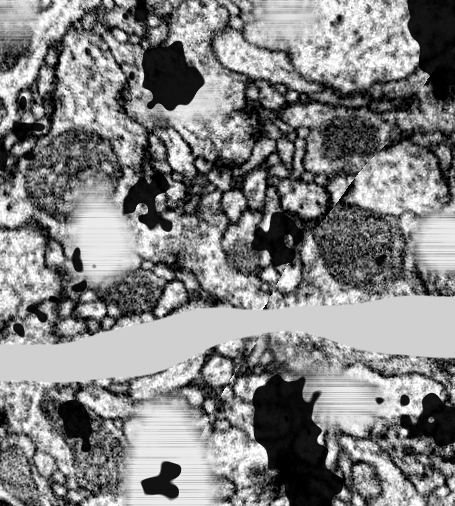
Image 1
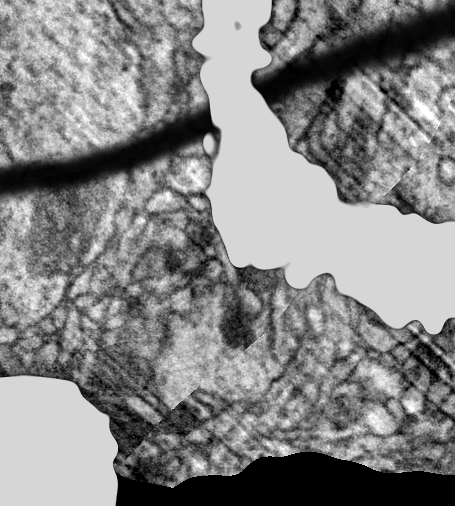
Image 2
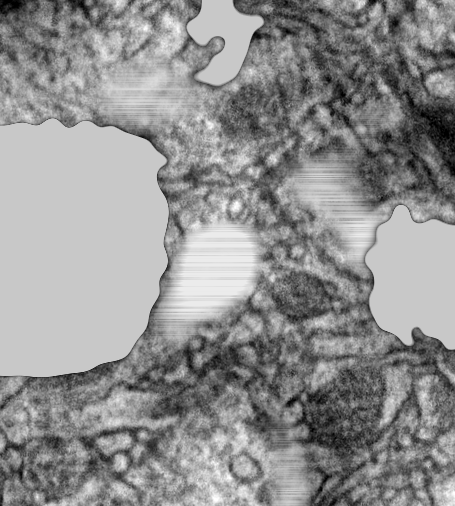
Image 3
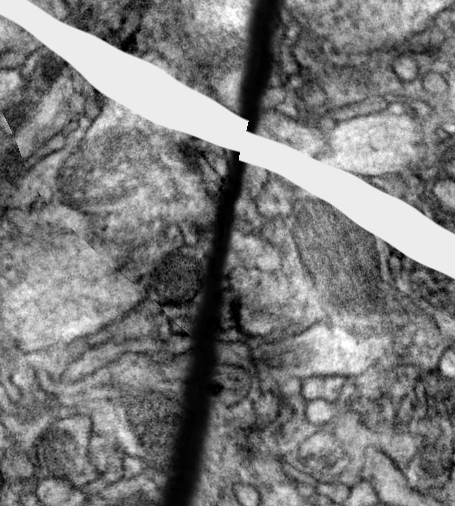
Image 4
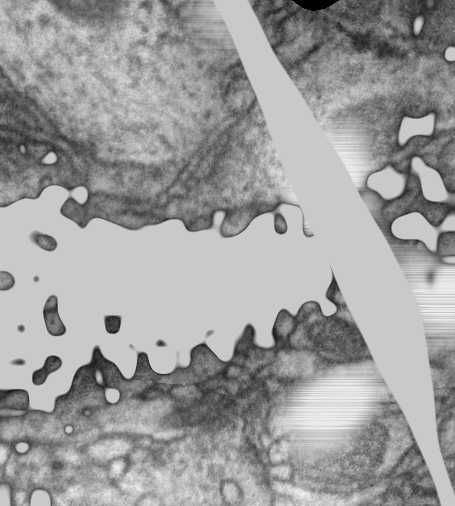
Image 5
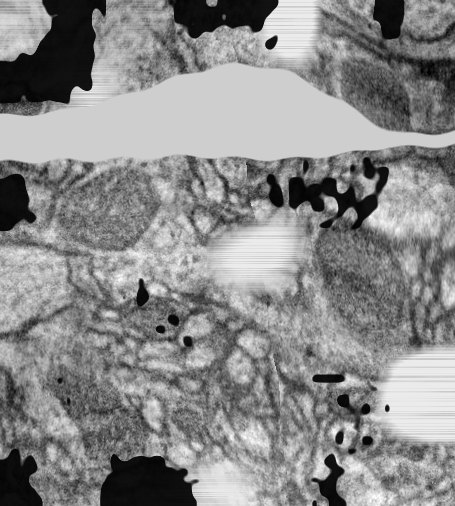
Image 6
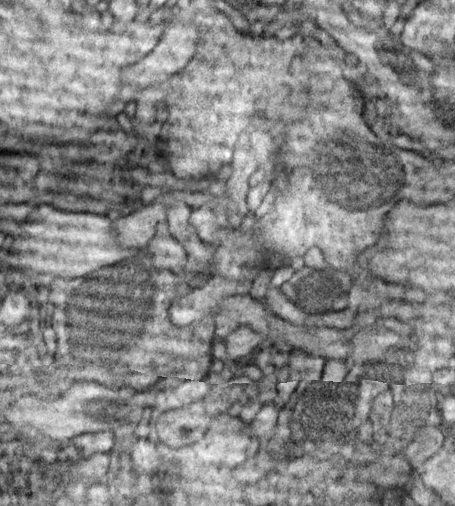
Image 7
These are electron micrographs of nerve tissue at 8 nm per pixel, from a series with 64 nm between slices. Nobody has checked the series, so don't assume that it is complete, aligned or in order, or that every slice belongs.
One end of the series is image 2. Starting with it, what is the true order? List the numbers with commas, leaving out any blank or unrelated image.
2, 5, 3, 4, 7, 1, 6

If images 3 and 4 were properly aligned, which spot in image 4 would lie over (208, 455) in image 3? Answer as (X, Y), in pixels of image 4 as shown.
(218, 412)

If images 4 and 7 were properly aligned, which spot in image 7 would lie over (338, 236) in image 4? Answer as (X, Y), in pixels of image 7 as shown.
(106, 300)

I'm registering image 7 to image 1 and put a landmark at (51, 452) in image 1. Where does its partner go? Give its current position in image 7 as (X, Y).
(375, 392)

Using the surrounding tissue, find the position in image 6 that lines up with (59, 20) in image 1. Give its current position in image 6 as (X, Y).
(100, 23)

